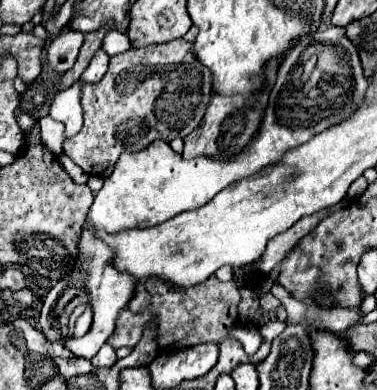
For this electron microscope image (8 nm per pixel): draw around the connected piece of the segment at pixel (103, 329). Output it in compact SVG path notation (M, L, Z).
M84 230L82 236L80 236L80 256L78 256L78 260L80 260L80 266L74 272L78 274L78 270L80 270L80 276L84 276L84 292L88 294L88 302L94 310L92 328L82 338L64 338L60 334L48 336L48 338L62 342L66 348L70 348L72 354L90 360L102 348L102 344L112 336L116 316L130 302L130 298L134 294L136 280L134 280L134 276L130 276L126 272L118 272L118 270L112 268L112 264L110 264L112 262L112 252L108 250L108 246L104 242L98 242L88 230Z

